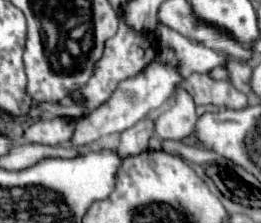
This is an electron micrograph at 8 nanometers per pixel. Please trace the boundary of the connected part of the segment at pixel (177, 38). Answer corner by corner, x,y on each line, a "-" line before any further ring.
158,23
156,37
162,47
170,47
176,53
178,59
178,71
182,77
188,77
192,73
208,73
210,69
222,65
228,55
218,55
216,51
210,51
208,47
202,47
200,43
194,43
180,35
178,31

